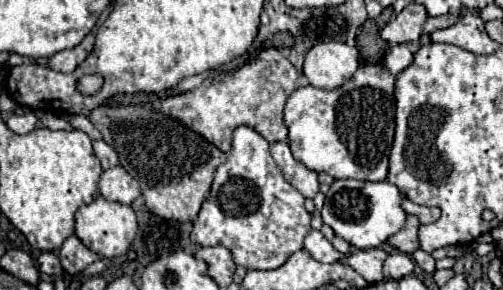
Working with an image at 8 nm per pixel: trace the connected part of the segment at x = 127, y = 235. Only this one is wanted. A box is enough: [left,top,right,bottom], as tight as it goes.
[75,198,137,258]

